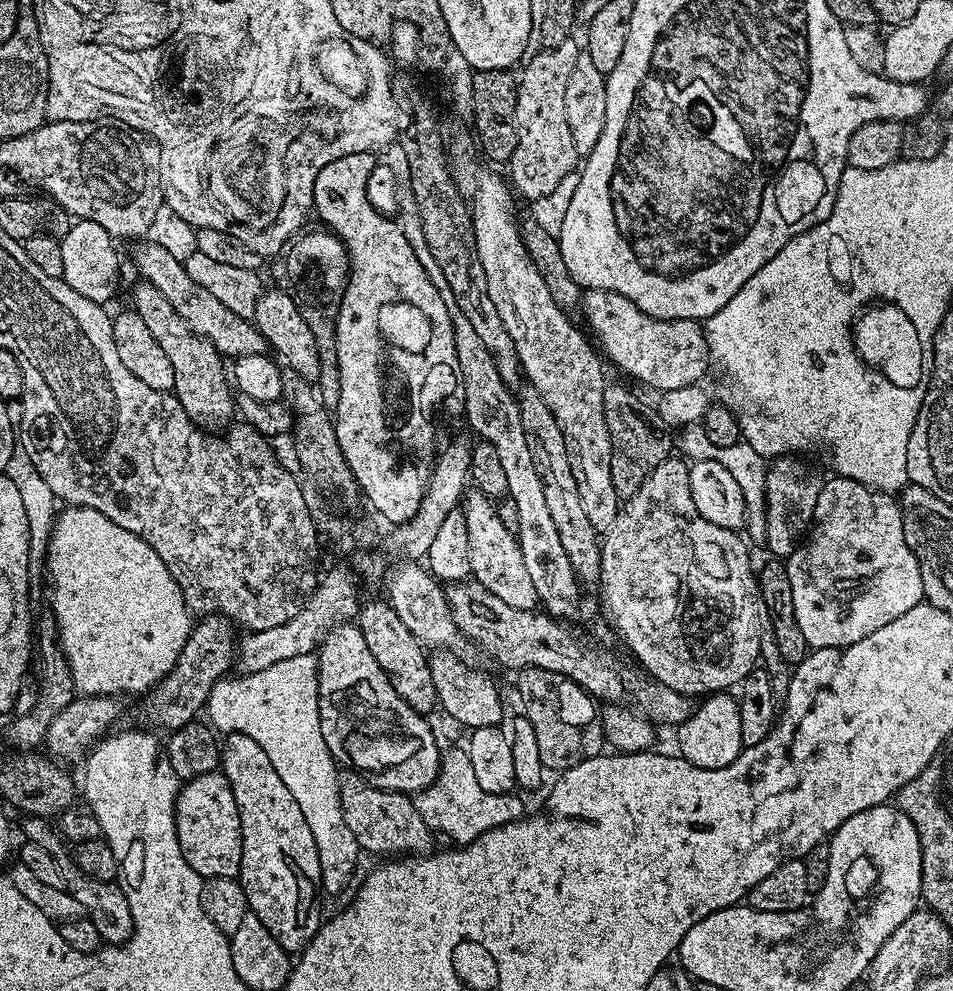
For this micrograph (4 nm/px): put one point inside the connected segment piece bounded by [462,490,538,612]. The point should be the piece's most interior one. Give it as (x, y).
(495, 556)

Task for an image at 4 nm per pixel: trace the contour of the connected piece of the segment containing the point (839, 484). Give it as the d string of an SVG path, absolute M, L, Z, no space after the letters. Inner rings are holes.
M836 476L831 479L825 479L821 483L818 502L814 506L812 523L806 539L786 557L790 574L790 590L794 594L794 618L798 622L798 630L802 630L802 638L806 638L809 649L812 650L845 648L854 642L862 642L862 638L874 634L874 630L882 630L882 626L886 626L886 622L894 622L894 618L902 618L902 614L906 614L906 610L918 606L924 600L922 570L918 566L918 558L912 553L910 546L906 546L906 534L902 526L899 503L889 493L868 488L865 484L859 484L857 480L848 480L845 476Z

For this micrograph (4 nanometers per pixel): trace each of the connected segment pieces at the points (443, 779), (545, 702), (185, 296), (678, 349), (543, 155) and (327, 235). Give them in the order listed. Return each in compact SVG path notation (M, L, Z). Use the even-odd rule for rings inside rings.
M452 746L441 753L436 781L413 795L413 804L428 828L452 836L453 843L463 846L490 829L500 829L523 817L522 802L515 793L486 793L476 780L472 762L465 749Z
M524 670L519 673L516 688L520 691L520 700L524 703L522 715L534 726L534 735L538 738L538 754L542 754L545 769L559 774L568 768L578 766L578 762L586 762L590 758L601 755L605 751L604 725L598 715L597 705L593 697L584 692L573 680L566 679L557 672L542 672L539 670Z
M140 242L136 248L136 268L141 272L143 279L147 283L158 286L162 294L166 294L166 302L182 314L186 326L194 330L202 338L206 338L220 351L220 355L225 358L235 358L246 354L261 355L269 351L269 346L264 340L264 335L258 331L255 325L249 320L243 320L226 310L210 290L204 290L196 285L190 278L181 260L174 258L162 246L151 242Z
M590 288L583 293L583 312L584 320L588 323L587 331L594 337L599 351L605 357L608 355L626 375L641 380L648 388L657 388L657 393L663 394L675 388L687 389L689 386L695 385L692 383L703 374L704 360L709 359L708 343L704 337L704 329L697 321L659 320L646 314L638 306L634 306L634 302L630 302L630 298L617 292L607 292L601 288Z
M569 38L562 46L540 50L532 62L523 65L524 73L519 73L516 85L518 142L510 161L510 184L528 202L546 198L546 194L551 194L554 186L577 167L574 140L570 138L570 126L566 126L566 82L570 82L570 74L574 74L574 62L578 62L581 50L581 45Z
M327 230L308 231L301 231L284 244L280 253L271 257L270 268L272 264L272 280L276 283L273 285L290 297L294 306L298 306L298 314L302 314L306 326L310 326L310 334L314 334L314 342L318 346L318 362L320 363L320 373L314 384L318 389L320 403L329 410L335 410L338 406L338 398L342 398L342 374L338 370L338 350L336 349L336 323L338 322L340 303L344 297L344 288L348 284L350 261L348 253L344 250L343 242L333 236L331 232Z

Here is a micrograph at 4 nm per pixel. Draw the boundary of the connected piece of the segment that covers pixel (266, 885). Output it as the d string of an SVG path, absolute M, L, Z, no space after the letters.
M233 732L223 741L222 771L230 782L234 802L238 802L242 830L242 862L238 879L244 886L248 907L287 953L299 954L314 938L322 923L320 868L314 834L310 834L310 826L306 826L306 818L302 818L302 810L298 802L294 802L294 794L290 794L290 790L286 790L286 782L278 778L274 762L266 758L266 750L262 750L254 738Z

